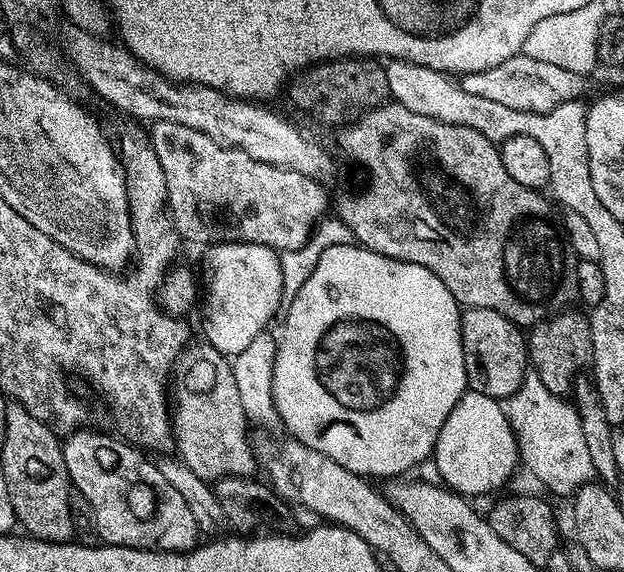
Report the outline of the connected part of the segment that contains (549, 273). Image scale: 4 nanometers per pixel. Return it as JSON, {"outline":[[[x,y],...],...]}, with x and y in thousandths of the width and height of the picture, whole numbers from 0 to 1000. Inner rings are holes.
{"outline":[[[620,180],[569,203],[543,233],[548,234],[542,240],[542,253],[548,259],[550,271],[563,274],[571,287],[593,295],[593,311],[588,313],[587,325],[575,337],[551,339],[542,351],[542,372],[538,372],[540,385],[558,395],[563,416],[580,434],[593,435],[599,442],[627,449],[636,456],[667,460],[673,467],[692,474],[692,481],[699,481],[699,488],[705,488],[705,495],[712,495],[712,502],[718,502],[718,509],[724,509],[736,535],[748,540],[782,537],[788,544],[801,544],[801,551],[808,551],[808,558],[814,558],[822,568],[832,572],[853,570],[889,544],[901,544],[918,535],[928,524],[923,502],[923,467],[929,451],[921,442],[896,381],[894,386],[888,381],[889,360],[880,350],[875,353],[864,332],[833,327],[833,320],[827,320],[827,313],[821,313],[821,306],[814,306],[814,299],[808,299],[800,255],[793,248],[776,243],[776,236],[769,236],[769,229],[756,229],[756,222],[737,222],[724,215],[705,215],[699,208],[686,208],[686,201],[667,201],[667,194],[654,194],[654,187],[646,184]]]}

